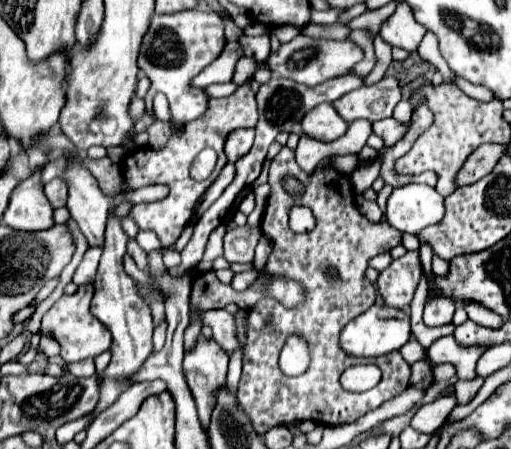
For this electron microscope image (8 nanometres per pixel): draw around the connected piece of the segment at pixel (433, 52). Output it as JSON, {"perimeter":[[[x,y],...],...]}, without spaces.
{"perimeter":[[[428,31],[428,33],[424,35],[424,39],[422,39],[420,47],[418,47],[418,53],[420,53],[420,57],[422,57],[422,59],[430,61],[430,63],[432,63],[432,65],[442,73],[444,83],[454,83],[456,73],[449,68],[448,63],[444,61],[444,57],[440,55],[438,39],[436,39],[436,35],[434,35],[432,31]]]}

